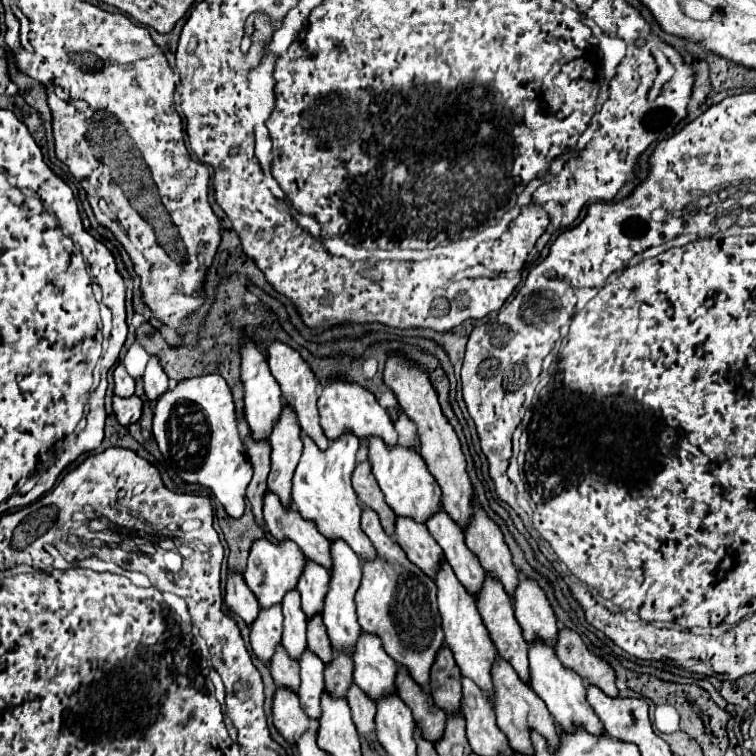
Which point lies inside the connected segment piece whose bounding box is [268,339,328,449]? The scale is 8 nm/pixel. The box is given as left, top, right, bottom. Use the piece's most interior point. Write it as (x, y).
(298, 383)

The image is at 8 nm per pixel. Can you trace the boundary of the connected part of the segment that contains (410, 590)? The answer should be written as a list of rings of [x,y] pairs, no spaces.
[[[366,507],[362,509],[362,531],[372,541],[372,545],[376,549],[376,557],[362,559],[362,583],[360,583],[360,587],[356,591],[356,599],[354,599],[358,623],[364,631],[376,633],[382,639],[382,645],[388,651],[388,655],[396,663],[406,665],[410,675],[414,677],[414,681],[420,683],[424,689],[428,689],[428,673],[434,663],[434,655],[444,645],[444,631],[440,625],[440,613],[438,613],[438,605],[436,605],[436,583],[432,579],[428,579],[428,575],[424,575],[424,571],[420,571],[420,567],[416,567],[408,559],[404,549],[390,535],[384,533],[384,527],[380,527],[380,517],[372,509],[366,509]]]

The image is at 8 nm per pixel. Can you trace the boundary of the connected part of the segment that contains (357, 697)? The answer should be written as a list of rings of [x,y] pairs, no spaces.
[[[352,683],[346,691],[346,701],[352,709],[352,719],[358,727],[358,733],[366,735],[366,739],[374,739],[374,735],[376,735],[376,725],[374,725],[376,705],[372,703],[372,699],[368,699],[368,695],[364,695],[364,691],[360,691],[360,687],[356,687]]]

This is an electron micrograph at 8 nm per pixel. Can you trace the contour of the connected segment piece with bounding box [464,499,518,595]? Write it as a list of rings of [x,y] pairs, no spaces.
[[[472,499],[472,523],[468,523],[468,531],[464,531],[464,535],[468,549],[478,555],[480,565],[498,577],[508,595],[512,595],[514,587],[518,585],[518,569],[512,563],[512,555],[504,543],[500,527],[488,517],[476,499]]]

